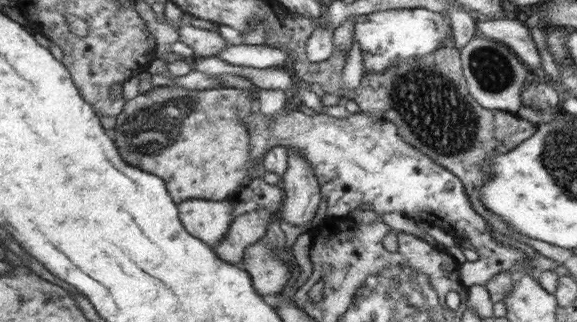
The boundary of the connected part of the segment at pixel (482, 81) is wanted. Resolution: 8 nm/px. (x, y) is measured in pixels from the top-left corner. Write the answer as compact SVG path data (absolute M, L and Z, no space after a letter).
M473 36L459 49L462 74L467 93L485 109L498 109L511 114L520 108L519 92L525 84L525 68L515 53L505 44Z

